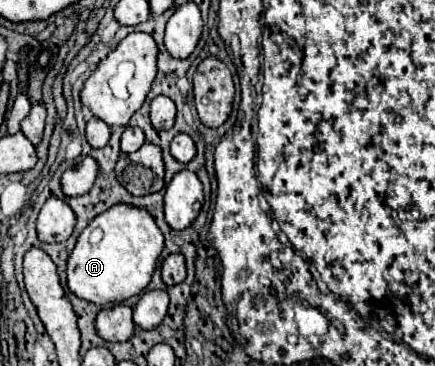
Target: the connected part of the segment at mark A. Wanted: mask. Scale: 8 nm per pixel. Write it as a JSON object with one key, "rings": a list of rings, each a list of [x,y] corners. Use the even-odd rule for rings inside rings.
{"rings":[[[113,205],[99,213],[79,235],[69,255],[67,285],[77,297],[97,305],[123,303],[151,283],[163,247],[165,237],[145,207]]]}

